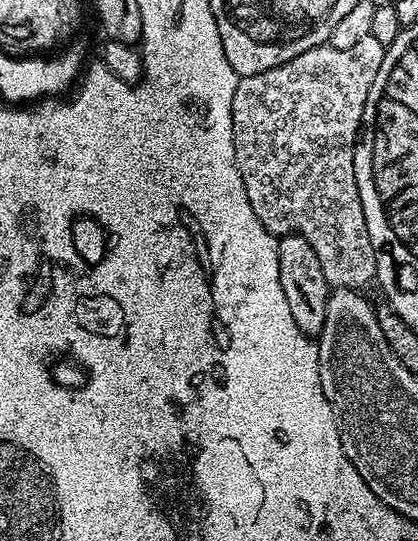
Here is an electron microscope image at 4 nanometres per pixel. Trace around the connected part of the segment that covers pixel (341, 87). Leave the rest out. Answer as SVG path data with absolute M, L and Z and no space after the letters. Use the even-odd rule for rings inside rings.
M371 34L363 37L351 49L335 49L328 45L307 49L307 53L299 53L291 61L279 65L275 69L267 69L263 73L242 75L238 78L235 97L233 98L233 140L235 141L235 161L239 173L243 177L243 189L247 189L247 201L251 201L253 215L259 217L262 227L266 227L273 236L298 235L315 249L315 257L319 257L319 265L323 265L323 277L327 277L330 288L348 287L365 289L377 277L375 249L371 245L371 237L367 233L367 221L363 217L363 201L359 197L359 185L355 181L355 153L361 129L363 109L367 105L367 93L371 93L371 84L375 82L375 73L379 73L379 65L383 65L386 46L380 44Z

